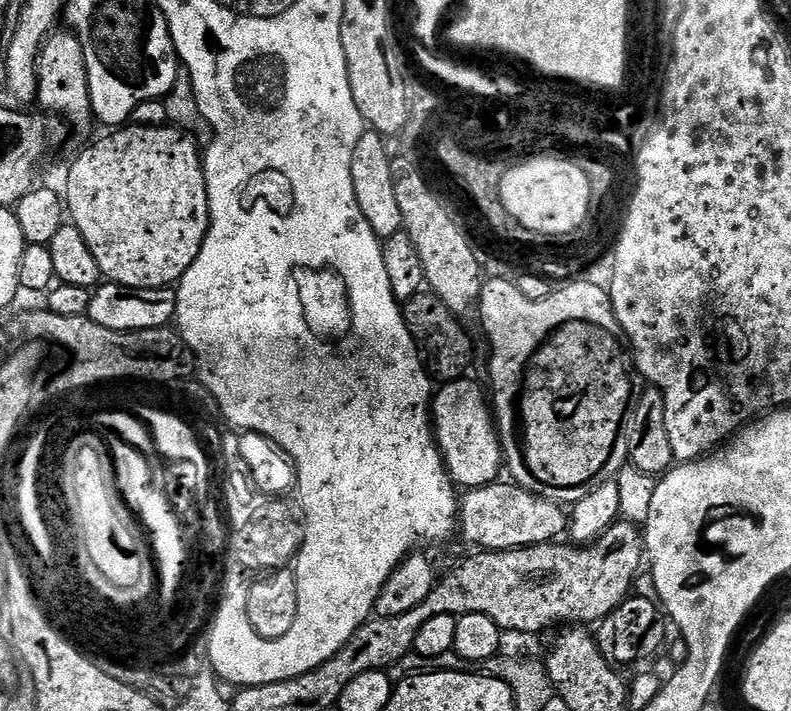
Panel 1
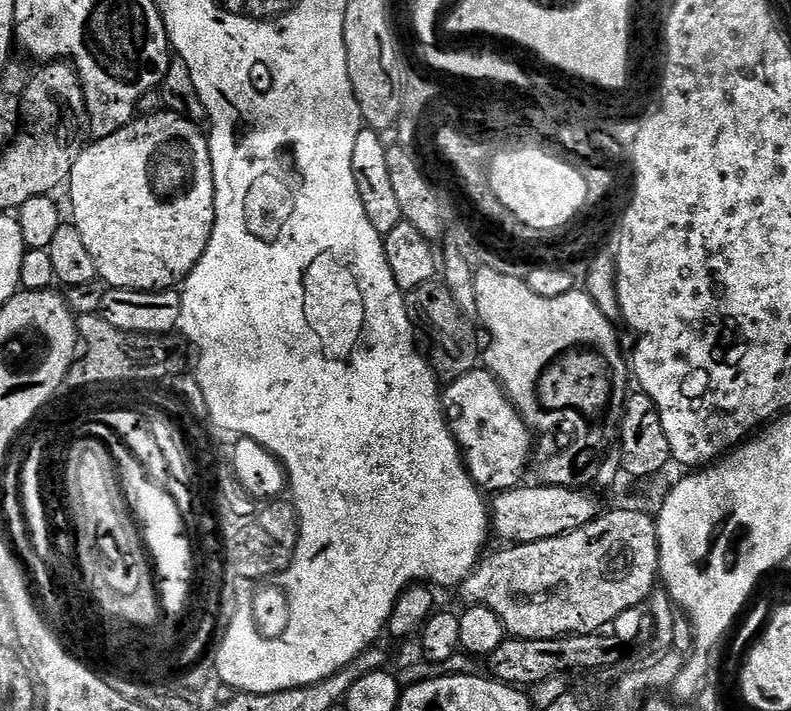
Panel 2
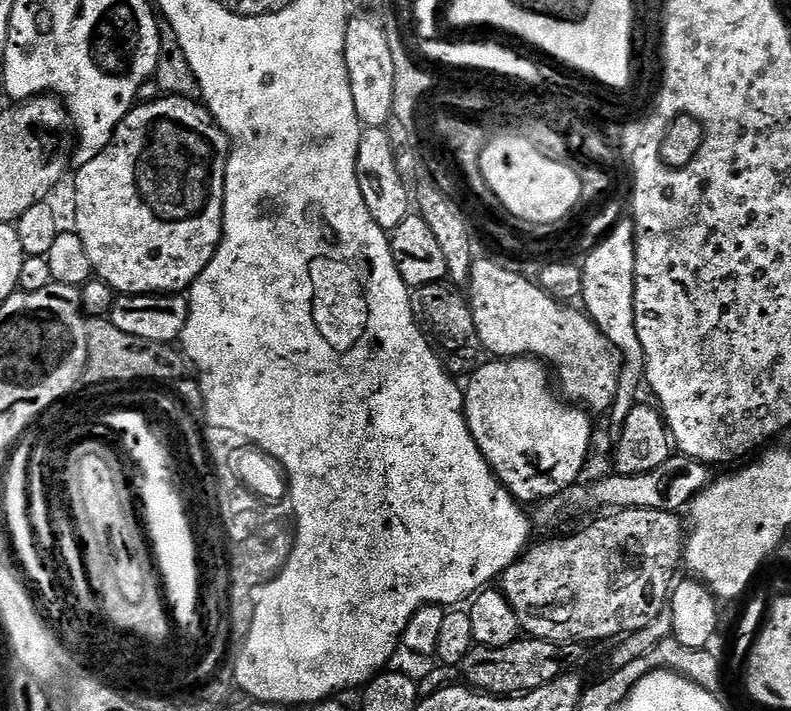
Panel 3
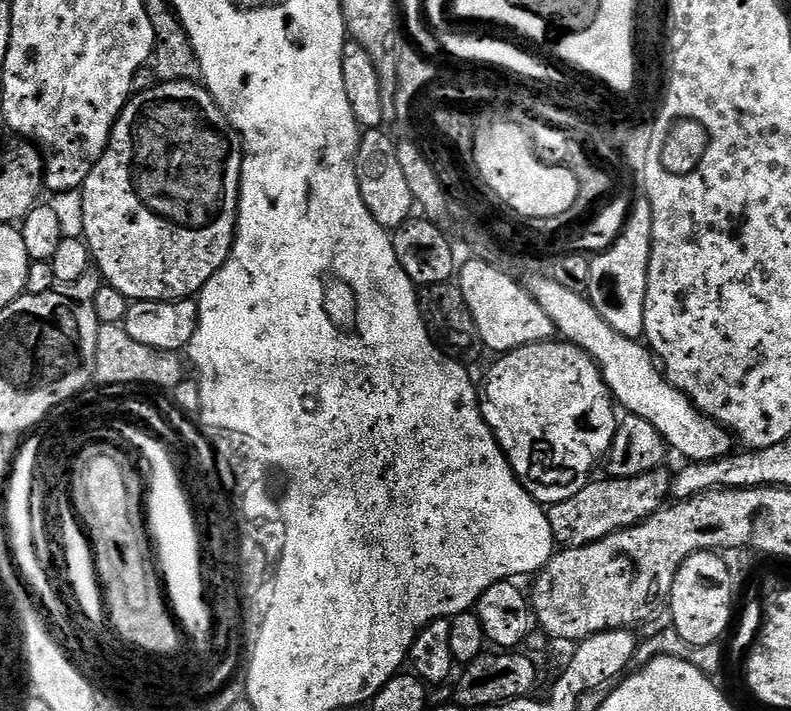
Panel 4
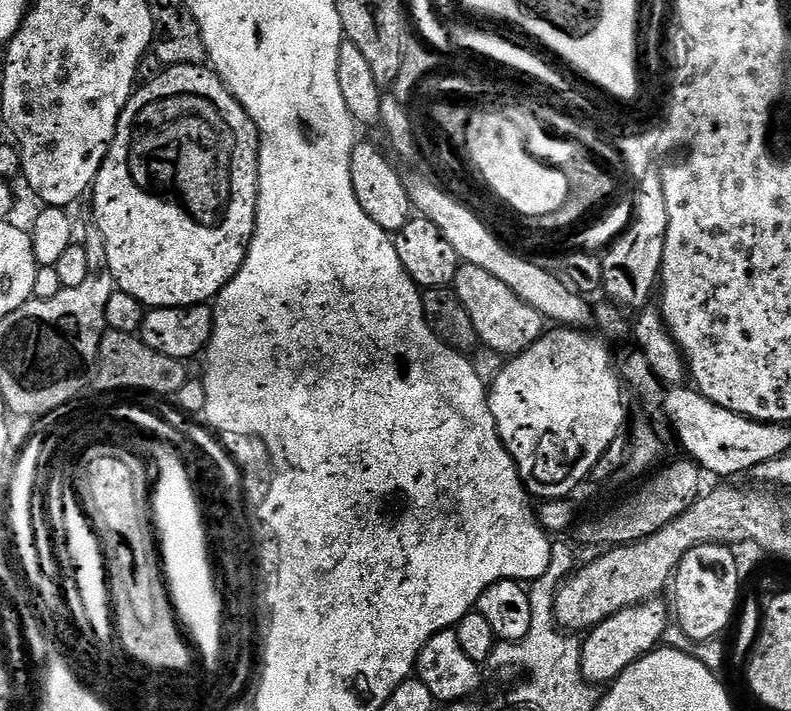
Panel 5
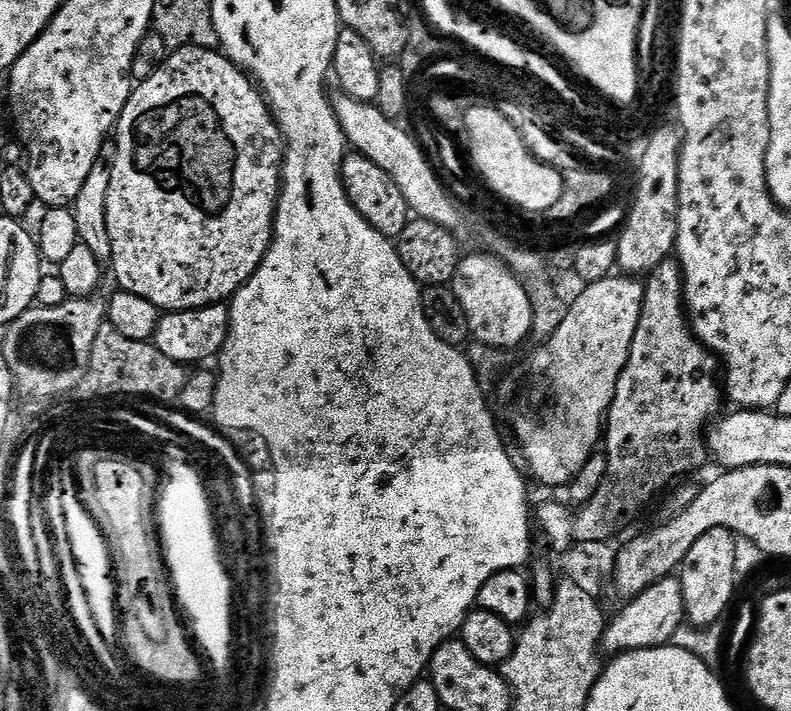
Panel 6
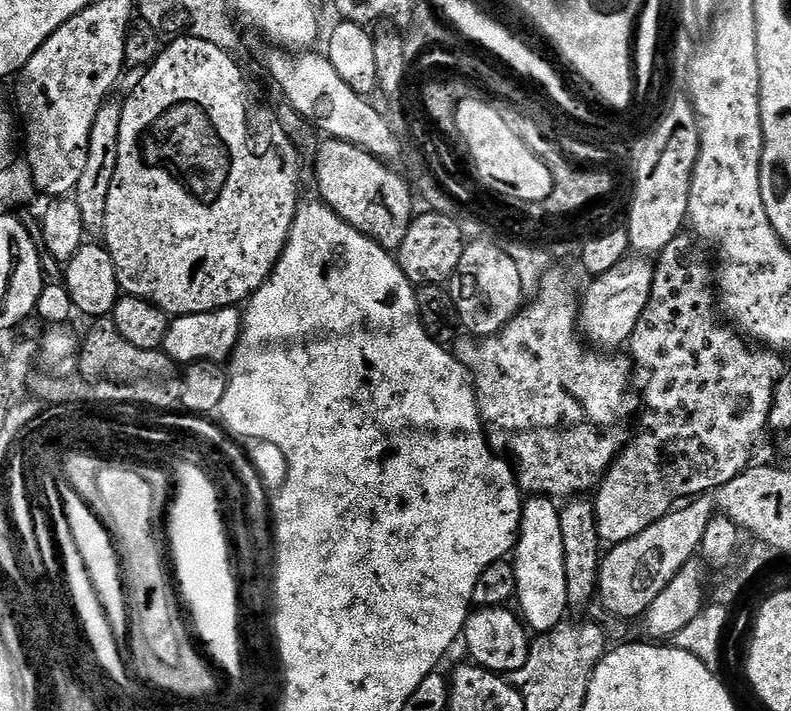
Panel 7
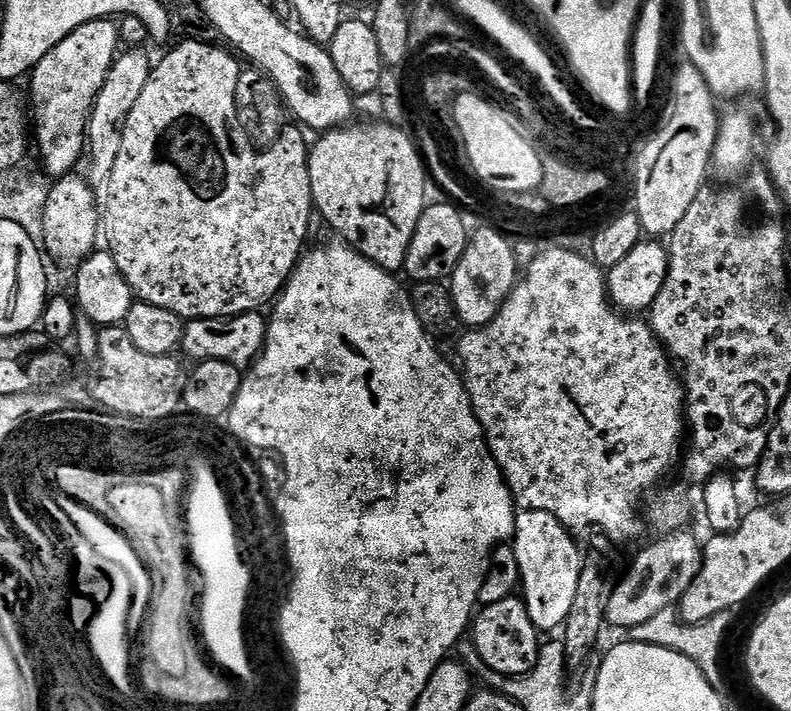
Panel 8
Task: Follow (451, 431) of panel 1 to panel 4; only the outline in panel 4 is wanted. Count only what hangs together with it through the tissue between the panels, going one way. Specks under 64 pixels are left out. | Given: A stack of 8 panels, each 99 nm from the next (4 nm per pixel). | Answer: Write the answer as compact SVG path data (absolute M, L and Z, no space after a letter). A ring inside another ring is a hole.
M553 338L551 340L539 340L536 344L527 344L521 348L515 348L513 352L503 353L500 360L488 372L488 381L482 384L479 389L480 394L480 413L490 426L496 441L500 443L500 449L504 451L505 458L510 462L518 482L523 488L539 502L539 504L549 506L560 502L566 502L568 498L574 497L590 480L592 471L596 468L596 463L603 461L608 455L608 447L612 445L612 439L616 433L618 423L617 409L614 407L614 401L611 392L609 392L606 382L600 377L600 369L597 368L596 362L580 348L575 348L563 338Z

